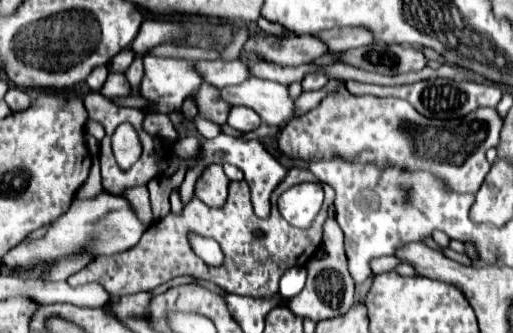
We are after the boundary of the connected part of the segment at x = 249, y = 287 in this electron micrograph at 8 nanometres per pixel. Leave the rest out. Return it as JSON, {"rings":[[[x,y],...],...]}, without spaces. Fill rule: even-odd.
{"rings":[[[291,168],[281,180],[281,184],[273,190],[271,196],[271,214],[267,218],[259,218],[253,212],[251,200],[249,200],[249,186],[245,180],[231,182],[229,184],[229,198],[223,208],[209,208],[197,196],[191,196],[191,200],[183,206],[181,214],[167,214],[165,218],[157,220],[151,228],[147,228],[145,236],[141,240],[117,254],[117,256],[99,256],[83,268],[81,272],[73,274],[67,282],[71,286],[79,286],[85,282],[99,282],[111,296],[125,296],[125,294],[137,294],[153,290],[177,276],[195,276],[201,280],[209,280],[223,288],[225,292],[233,292],[239,296],[251,296],[251,298],[263,298],[263,296],[275,296],[279,292],[279,278],[283,272],[291,266],[297,266],[299,260],[305,258],[305,252],[309,248],[309,258],[315,256],[315,252],[321,246],[323,240],[323,222],[327,220],[327,208],[333,204],[333,188],[323,186],[325,190],[325,202],[323,202],[323,214],[317,216],[313,226],[309,230],[297,230],[285,220],[281,220],[277,212],[277,198],[291,186],[301,184],[305,180],[315,180],[315,176],[307,168]],[[195,232],[205,238],[213,238],[219,242],[225,260],[221,266],[209,266],[205,264],[189,244],[189,234]],[[255,232],[263,232],[263,236],[255,236]]]}

